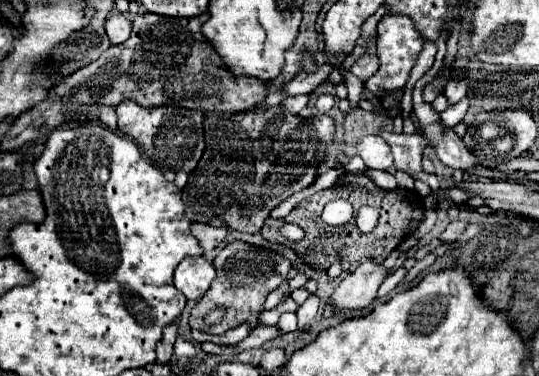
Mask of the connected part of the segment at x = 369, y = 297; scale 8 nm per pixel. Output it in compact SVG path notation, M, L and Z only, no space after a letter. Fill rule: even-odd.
M365 261L357 271L349 273L339 283L339 287L329 297L329 305L335 309L335 313L365 309L377 297L377 289L385 277L387 269L381 263Z

